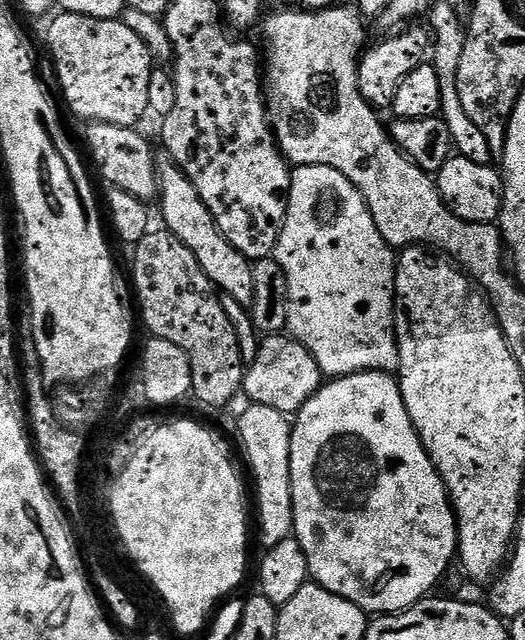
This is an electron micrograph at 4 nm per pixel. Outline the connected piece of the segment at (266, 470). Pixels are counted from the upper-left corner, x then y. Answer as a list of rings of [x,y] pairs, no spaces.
[[[254,403],[246,406],[237,431],[241,434],[241,447],[249,458],[253,479],[257,482],[257,519],[261,522],[261,539],[266,548],[279,545],[279,541],[293,535],[293,498],[291,497],[291,433],[290,416],[279,413],[267,405]]]

